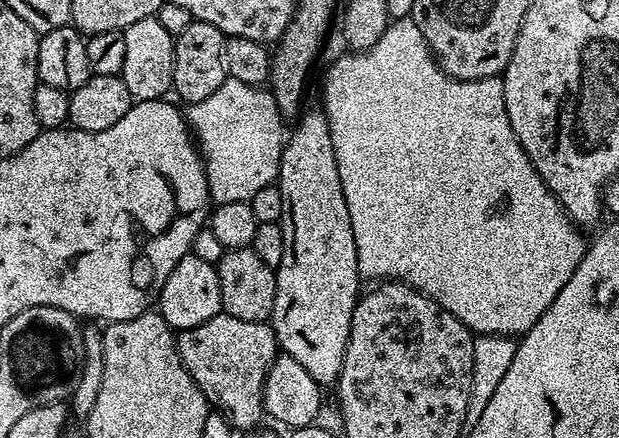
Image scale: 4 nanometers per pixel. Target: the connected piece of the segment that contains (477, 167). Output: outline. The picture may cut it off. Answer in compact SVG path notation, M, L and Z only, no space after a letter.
M412 16L394 18L389 26L371 44L371 48L356 52L345 52L342 58L333 62L333 67L325 74L325 106L323 113L331 128L331 140L335 148L335 160L339 168L339 180L343 184L343 196L347 200L347 212L351 216L351 228L355 232L355 252L362 279L396 280L406 282L416 290L422 290L429 298L435 299L451 316L455 316L474 335L523 336L547 312L547 308L559 296L563 284L571 280L571 272L583 260L587 238L571 221L557 198L543 184L539 172L523 152L505 107L503 81L500 77L460 82L458 78L448 78L437 65L437 59L423 40L423 32L415 24Z

